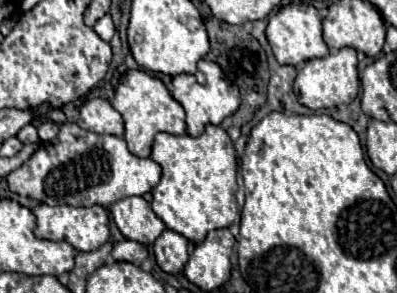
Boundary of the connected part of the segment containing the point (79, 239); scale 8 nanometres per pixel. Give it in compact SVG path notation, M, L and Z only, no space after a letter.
M39 204L33 206L31 212L37 218L35 236L45 240L65 240L79 252L93 252L99 246L103 246L109 240L109 228L107 228L107 210L103 206L91 206L91 208L75 208L75 206L47 206Z

